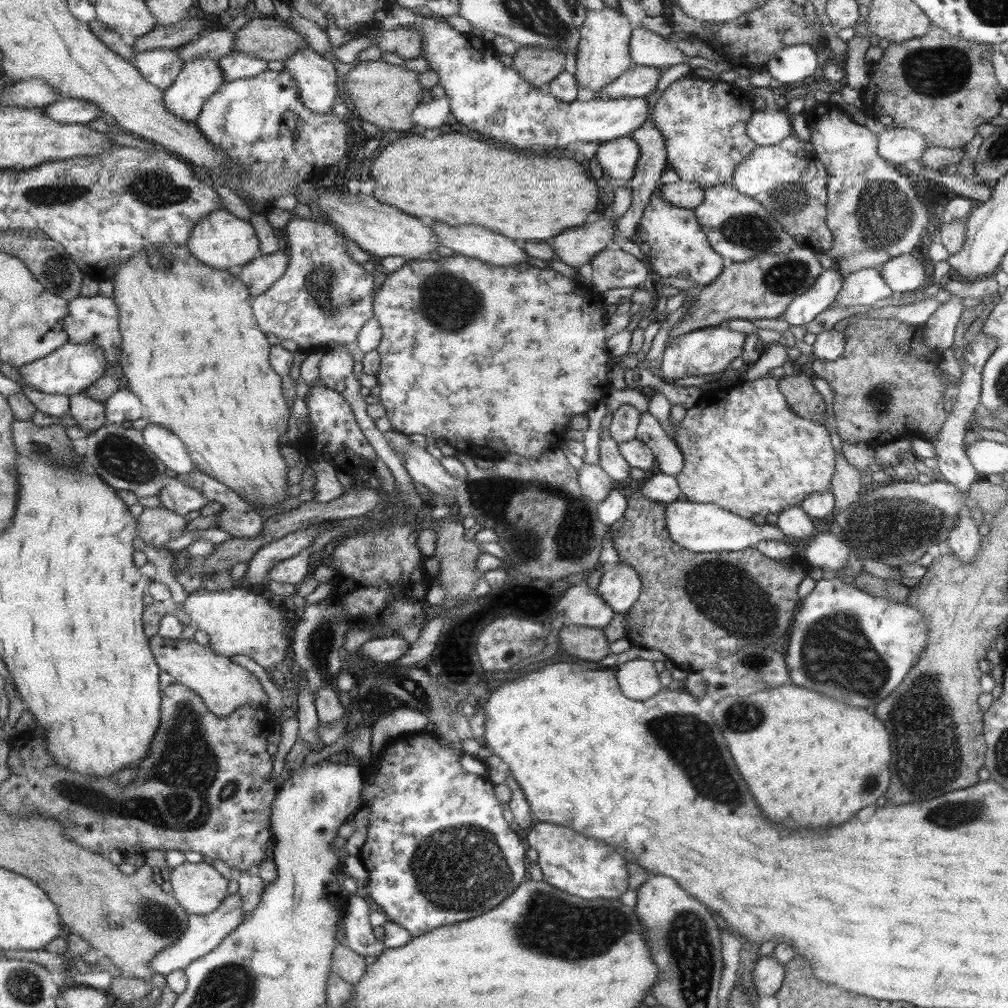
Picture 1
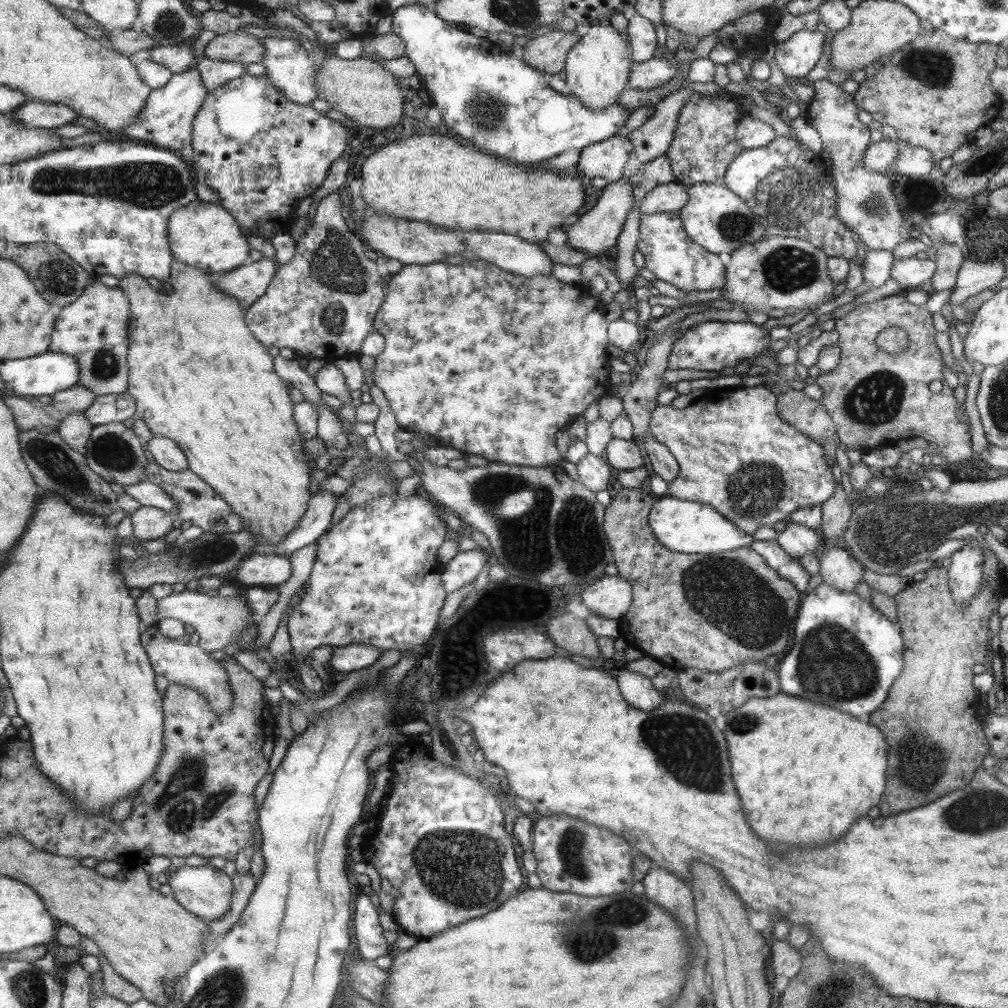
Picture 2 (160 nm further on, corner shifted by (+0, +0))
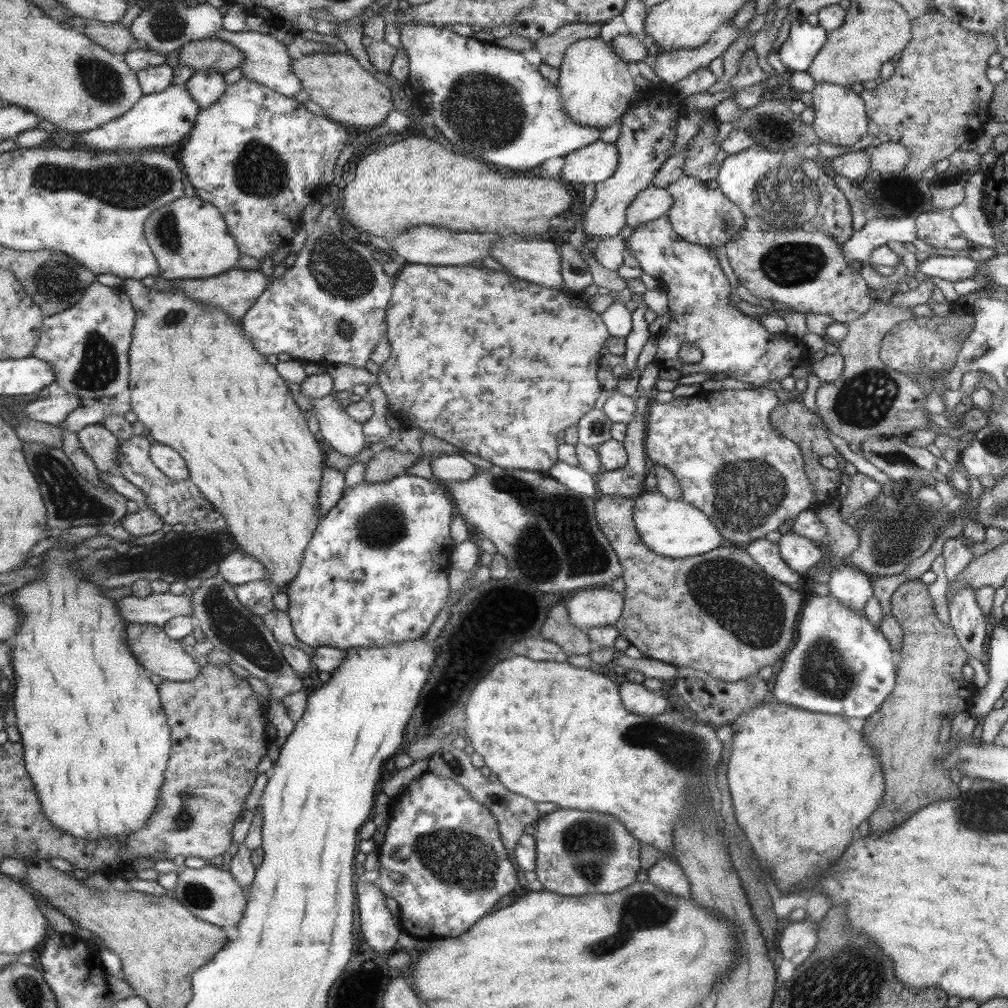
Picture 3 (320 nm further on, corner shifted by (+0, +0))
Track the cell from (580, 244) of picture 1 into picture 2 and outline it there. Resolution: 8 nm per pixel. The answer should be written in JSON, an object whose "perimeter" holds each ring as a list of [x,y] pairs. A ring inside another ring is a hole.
{"perimeter":[[[622,177],[612,184],[606,184],[595,205],[578,217],[577,222],[567,227],[567,246],[589,256],[601,256],[602,252],[616,243],[617,235],[625,222],[627,213],[633,208],[633,184]]]}

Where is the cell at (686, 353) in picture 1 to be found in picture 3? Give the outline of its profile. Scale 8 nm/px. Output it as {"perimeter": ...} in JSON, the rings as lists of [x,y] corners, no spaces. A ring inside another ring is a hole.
{"perimeter":[[[666,215],[635,227],[624,242],[624,252],[638,261],[639,268],[645,274],[649,274],[659,282],[668,298],[668,312],[670,312],[671,319],[665,324],[665,330],[657,335],[656,352],[653,359],[661,369],[671,368],[671,370],[677,370],[682,376],[695,374],[695,372],[708,372],[712,375],[723,372],[727,378],[738,380],[757,389],[765,387],[768,382],[779,383],[785,376],[791,374],[793,368],[800,366],[804,359],[808,358],[809,352],[800,339],[790,337],[785,333],[772,335],[761,324],[757,328],[757,320],[743,314],[738,306],[733,306],[731,286],[725,274],[721,272],[715,254],[707,247],[683,241],[674,233]],[[683,344],[701,350],[702,357],[699,362],[685,363],[677,357],[677,352]]]}

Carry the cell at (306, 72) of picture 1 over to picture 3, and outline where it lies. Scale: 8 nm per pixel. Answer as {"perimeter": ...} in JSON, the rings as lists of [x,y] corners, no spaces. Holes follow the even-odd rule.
{"perimeter":[[[225,29],[219,30],[216,34],[215,38],[239,48],[239,51],[243,53],[244,59],[239,66],[243,78],[265,84],[288,97],[295,96],[301,90],[302,80],[299,80],[299,77],[292,71],[293,59],[287,54],[287,45],[281,43],[281,40],[275,36],[262,32],[233,32]]]}

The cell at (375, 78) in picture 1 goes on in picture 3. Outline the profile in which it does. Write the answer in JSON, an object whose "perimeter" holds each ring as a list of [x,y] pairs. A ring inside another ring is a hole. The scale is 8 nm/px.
{"perimeter":[[[315,52],[292,60],[292,71],[302,80],[310,100],[320,105],[323,115],[334,121],[371,130],[385,122],[393,110],[394,94],[383,84],[382,76],[363,68],[352,55],[339,52]]]}

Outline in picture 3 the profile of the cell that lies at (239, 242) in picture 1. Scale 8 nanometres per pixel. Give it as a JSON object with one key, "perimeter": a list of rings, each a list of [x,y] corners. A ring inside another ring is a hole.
{"perimeter":[[[194,195],[182,196],[147,217],[144,233],[157,257],[161,275],[168,281],[208,279],[238,267],[243,255],[231,236],[223,213]]]}

